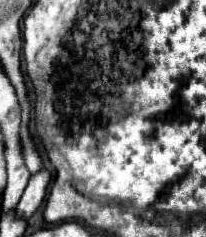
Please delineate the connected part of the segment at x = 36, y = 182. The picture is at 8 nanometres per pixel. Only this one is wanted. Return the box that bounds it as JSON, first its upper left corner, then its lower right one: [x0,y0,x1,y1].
[16,170,50,220]

